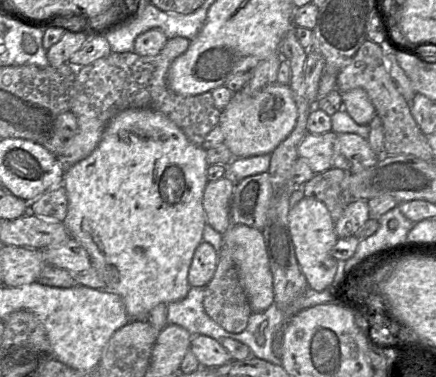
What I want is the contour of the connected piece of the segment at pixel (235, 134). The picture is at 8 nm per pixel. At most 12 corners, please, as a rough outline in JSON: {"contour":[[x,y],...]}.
{"contour":[[289,85],[233,94],[220,112],[234,158],[270,155],[295,127]]}

